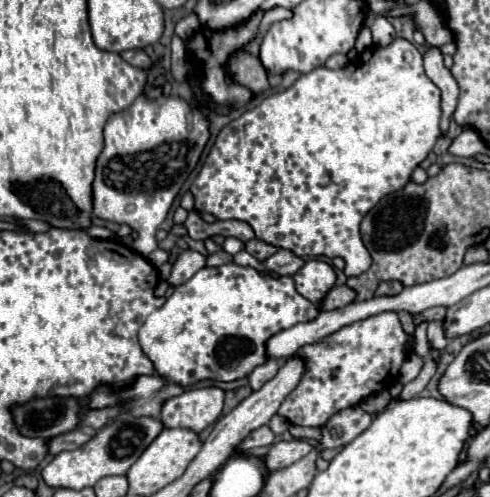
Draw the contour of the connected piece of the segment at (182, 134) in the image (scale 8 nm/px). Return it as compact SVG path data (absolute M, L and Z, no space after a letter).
M139 96L127 110L117 112L107 120L103 134L105 146L97 158L93 180L93 214L103 220L131 226L137 232L133 250L147 258L157 248L155 232L159 224L167 218L179 188L199 162L199 156L209 140L209 122L199 110L191 110L183 98L161 96L157 100L147 100L145 96Z

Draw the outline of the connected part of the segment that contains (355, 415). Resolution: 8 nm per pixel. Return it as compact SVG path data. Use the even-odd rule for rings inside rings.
M359 406L341 410L321 428L323 440L319 446L321 448L343 448L353 438L357 438L369 424L371 424L371 416Z

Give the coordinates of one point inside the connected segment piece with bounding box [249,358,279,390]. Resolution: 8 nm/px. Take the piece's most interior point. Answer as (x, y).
(261, 374)

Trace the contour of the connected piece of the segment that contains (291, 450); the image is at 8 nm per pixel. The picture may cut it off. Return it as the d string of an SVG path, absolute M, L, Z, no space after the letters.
M289 440L289 442L275 442L267 456L263 458L265 462L265 468L269 472L273 470L281 470L281 468L287 468L291 466L293 462L301 460L303 456L307 456L311 452L311 444L307 444L305 440Z

